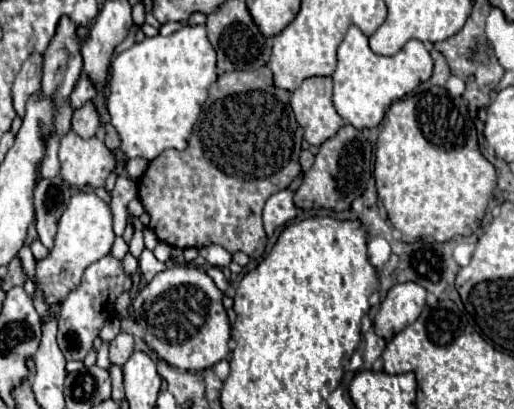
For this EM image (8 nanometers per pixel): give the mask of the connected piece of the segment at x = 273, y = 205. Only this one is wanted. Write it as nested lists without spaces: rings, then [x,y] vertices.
[[[283,189],[281,193],[275,193],[267,199],[263,209],[263,223],[267,235],[273,235],[275,227],[289,223],[297,215],[297,207],[293,203],[293,191]]]

